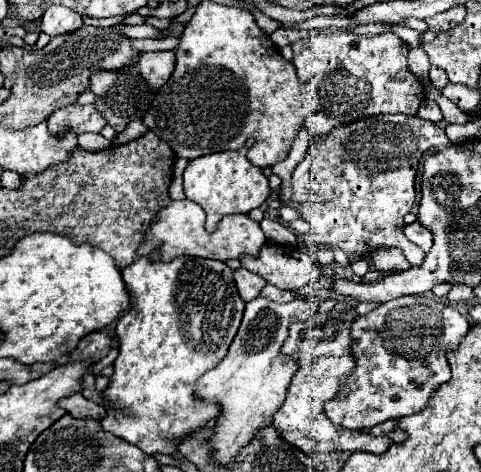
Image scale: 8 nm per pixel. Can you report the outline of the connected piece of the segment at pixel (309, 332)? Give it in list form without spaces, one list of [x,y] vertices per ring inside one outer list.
[[[340,301],[334,309],[326,313],[312,315],[308,321],[290,325],[290,337],[286,339],[282,351],[290,353],[298,361],[298,371],[292,377],[292,383],[288,387],[286,401],[274,415],[274,427],[276,431],[294,447],[302,449],[304,453],[332,453],[332,451],[370,451],[370,453],[384,453],[390,447],[390,439],[386,437],[374,437],[364,431],[352,431],[346,427],[340,427],[332,423],[324,411],[324,403],[328,399],[336,399],[340,395],[340,381],[348,379],[352,373],[352,367],[356,367],[356,361],[352,359],[352,323],[356,321],[358,313],[354,309],[354,303]]]

